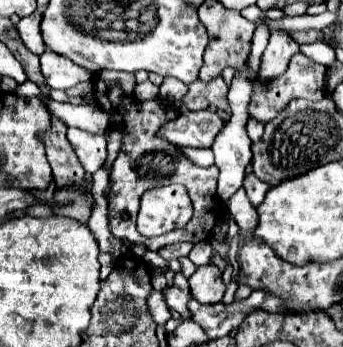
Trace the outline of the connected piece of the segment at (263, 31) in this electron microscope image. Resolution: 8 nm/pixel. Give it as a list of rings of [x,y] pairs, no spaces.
[[[263,22],[261,26],[257,26],[255,30],[255,36],[253,36],[253,50],[251,50],[251,58],[249,58],[249,64],[251,64],[251,72],[257,72],[259,70],[259,58],[267,46],[267,40],[269,40],[269,26]]]

